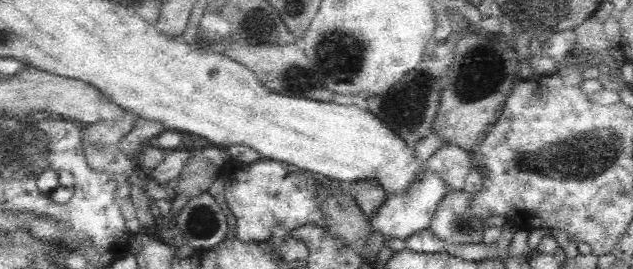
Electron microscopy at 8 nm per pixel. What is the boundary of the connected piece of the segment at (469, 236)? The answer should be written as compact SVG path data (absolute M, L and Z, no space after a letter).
M467 191L447 193L431 221L431 233L443 243L483 243L485 221L471 211L473 195Z

